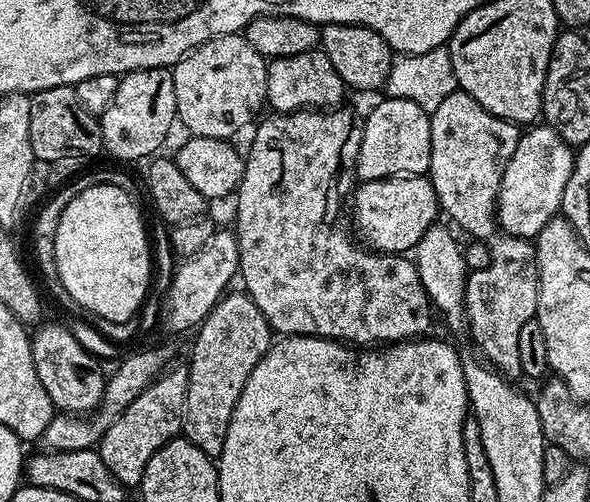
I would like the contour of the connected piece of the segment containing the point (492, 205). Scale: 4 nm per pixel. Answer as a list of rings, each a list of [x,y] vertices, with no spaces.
[[[454,90],[430,115],[430,165],[427,178],[432,181],[439,210],[453,219],[457,228],[465,227],[469,236],[487,241],[492,260],[486,269],[469,274],[464,287],[466,331],[472,334],[483,358],[505,379],[516,381],[522,372],[518,361],[518,336],[522,325],[536,317],[540,278],[536,268],[536,248],[527,239],[499,233],[498,200],[500,182],[506,165],[518,145],[522,131],[517,124],[492,115],[474,97]]]

